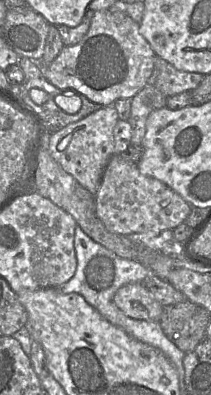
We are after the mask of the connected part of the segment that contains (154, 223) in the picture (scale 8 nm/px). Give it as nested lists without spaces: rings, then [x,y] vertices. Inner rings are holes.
[[[114,154],[109,159],[94,198],[96,215],[104,226],[110,232],[123,236],[173,230],[185,221],[192,207],[165,183],[143,175],[137,163],[127,161],[120,154]]]

